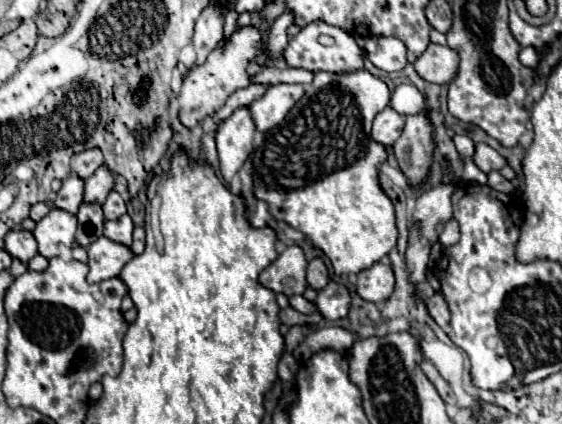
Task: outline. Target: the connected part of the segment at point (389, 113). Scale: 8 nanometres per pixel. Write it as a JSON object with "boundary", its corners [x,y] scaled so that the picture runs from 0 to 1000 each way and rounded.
{"boundary":[[[694,248],[676,262],[665,281],[665,300],[662,300],[662,323],[694,347],[708,323],[712,323],[712,309],[719,300],[719,271],[712,271],[708,262],[701,262]]]}

